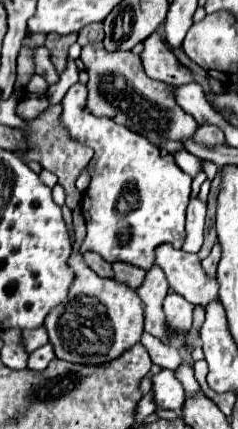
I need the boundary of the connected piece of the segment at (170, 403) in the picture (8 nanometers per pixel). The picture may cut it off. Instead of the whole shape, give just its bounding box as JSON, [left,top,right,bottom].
[151,369,185,411]

